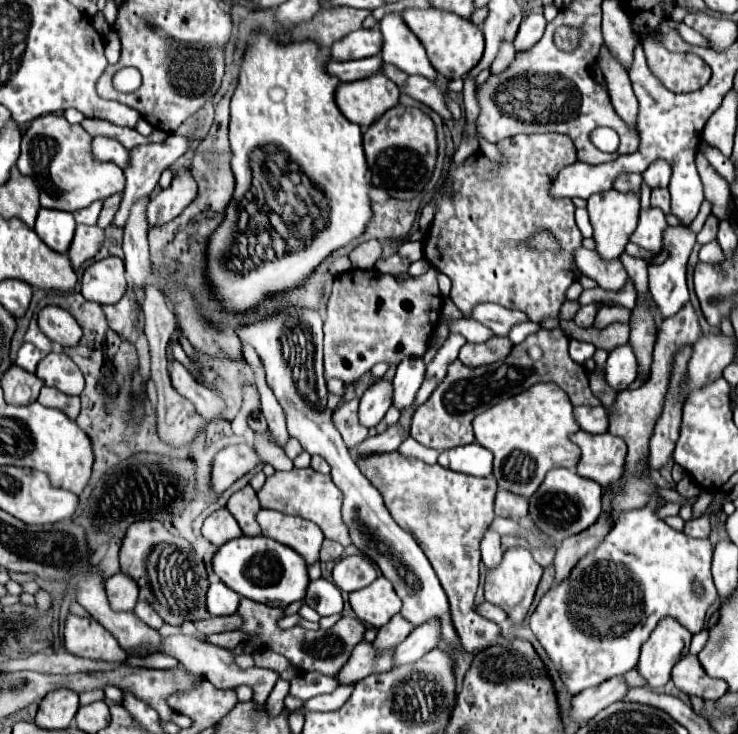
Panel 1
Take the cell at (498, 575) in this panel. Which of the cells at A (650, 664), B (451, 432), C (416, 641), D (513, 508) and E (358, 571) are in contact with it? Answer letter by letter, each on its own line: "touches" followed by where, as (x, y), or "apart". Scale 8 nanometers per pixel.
A: apart
B: apart
C: apart
D: apart
E: apart

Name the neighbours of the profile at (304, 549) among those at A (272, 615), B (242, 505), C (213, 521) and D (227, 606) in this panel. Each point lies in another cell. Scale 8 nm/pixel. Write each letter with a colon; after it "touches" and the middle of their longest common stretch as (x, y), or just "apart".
A: apart
B: touches (258, 522)
C: apart
D: apart

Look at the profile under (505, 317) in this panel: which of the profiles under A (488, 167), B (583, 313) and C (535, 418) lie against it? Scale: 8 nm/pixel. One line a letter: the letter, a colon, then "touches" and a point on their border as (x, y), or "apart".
A: touches (501, 306)
B: apart
C: apart

